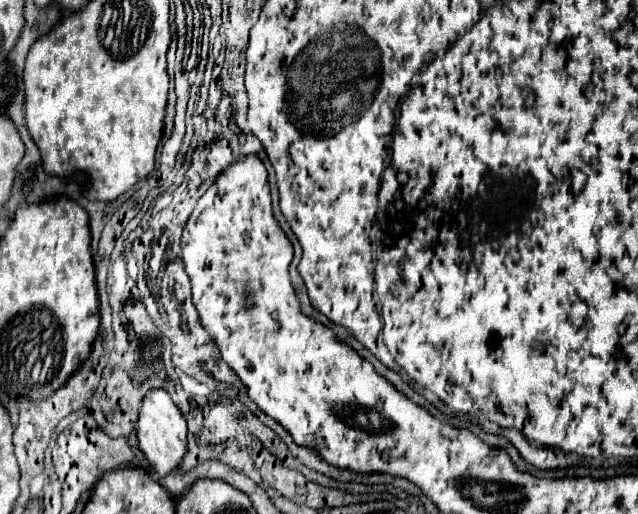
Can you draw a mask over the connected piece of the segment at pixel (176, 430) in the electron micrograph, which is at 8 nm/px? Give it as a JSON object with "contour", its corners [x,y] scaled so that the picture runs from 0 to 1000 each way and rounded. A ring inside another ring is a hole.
{"contour":[[[235,759],[223,774],[213,837],[219,875],[226,879],[238,914],[248,918],[248,926],[260,926],[263,918],[282,907],[282,895],[292,879],[292,817],[260,759]]]}

